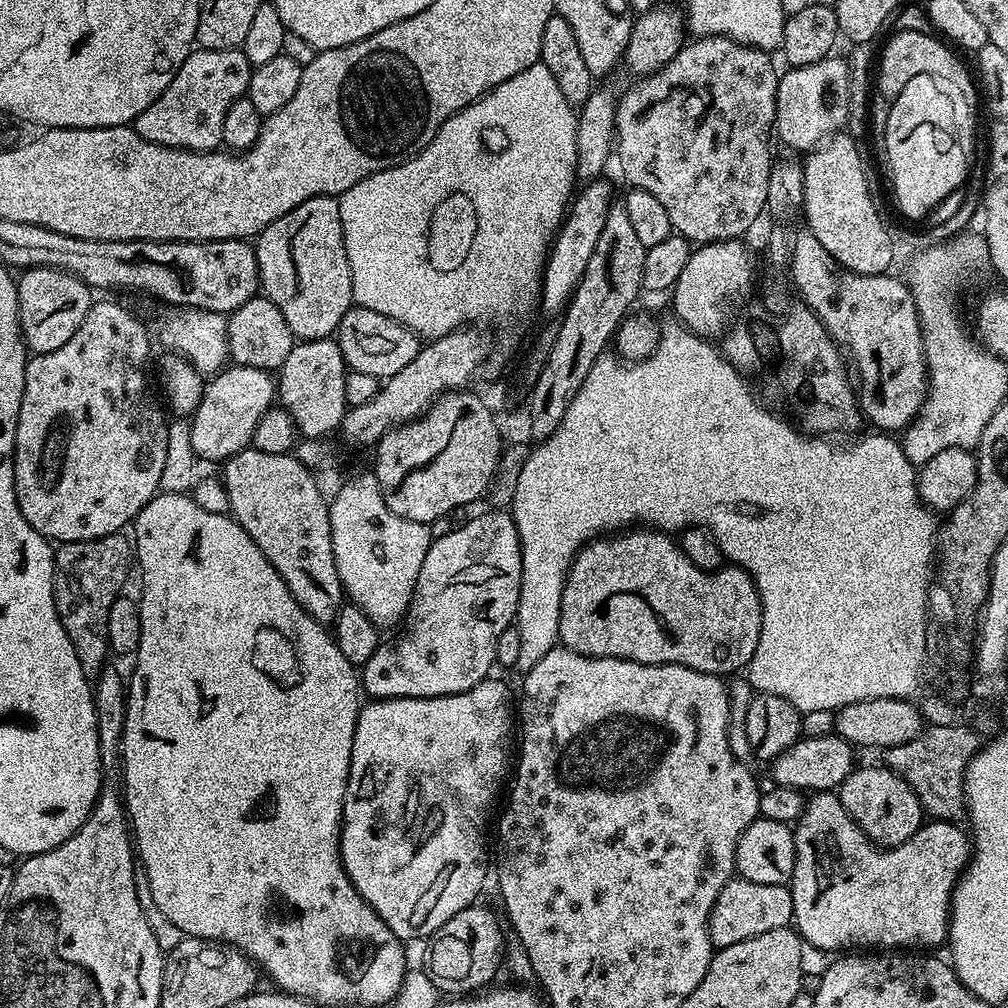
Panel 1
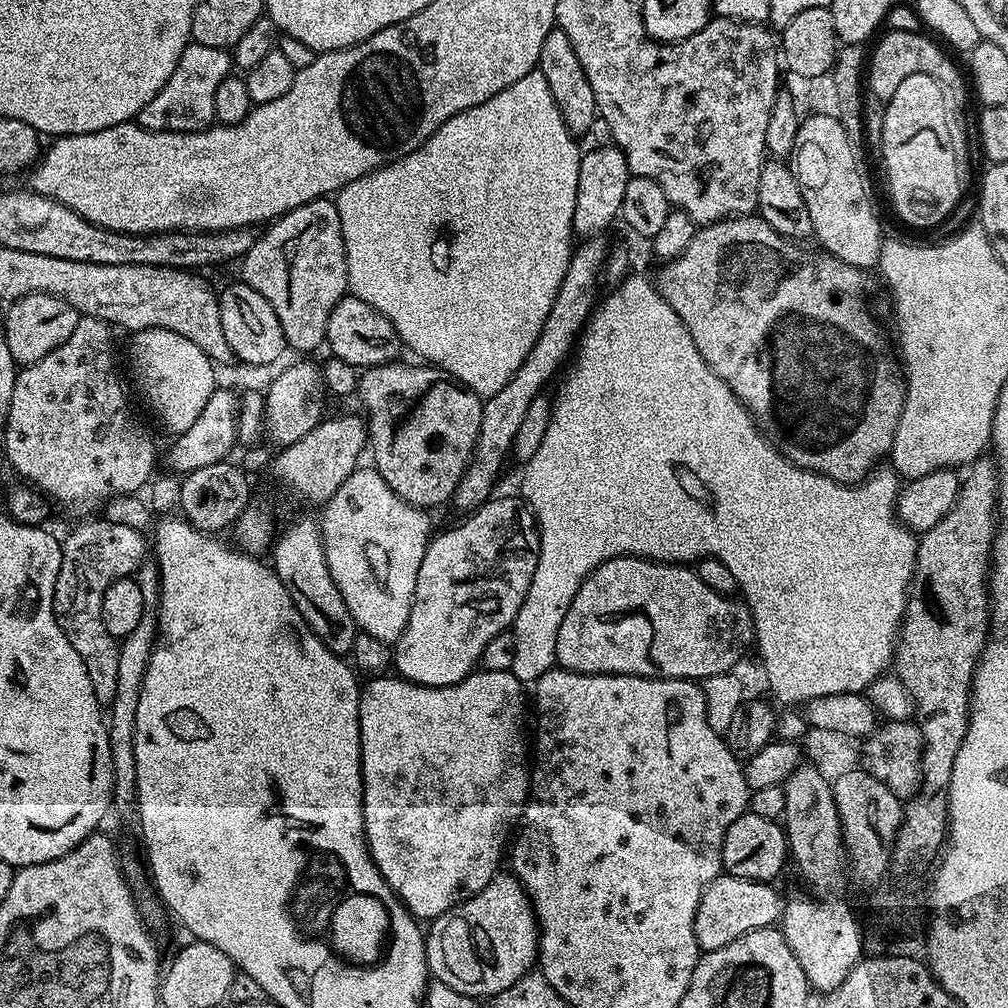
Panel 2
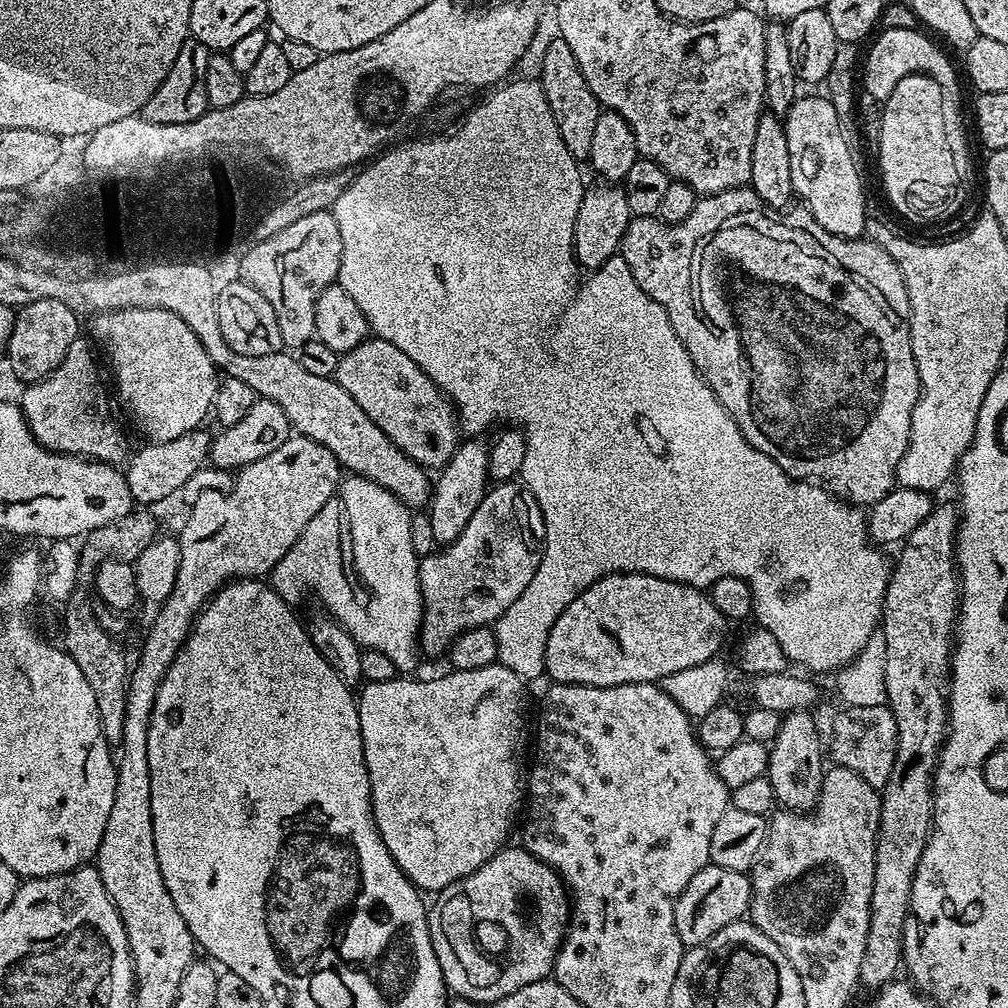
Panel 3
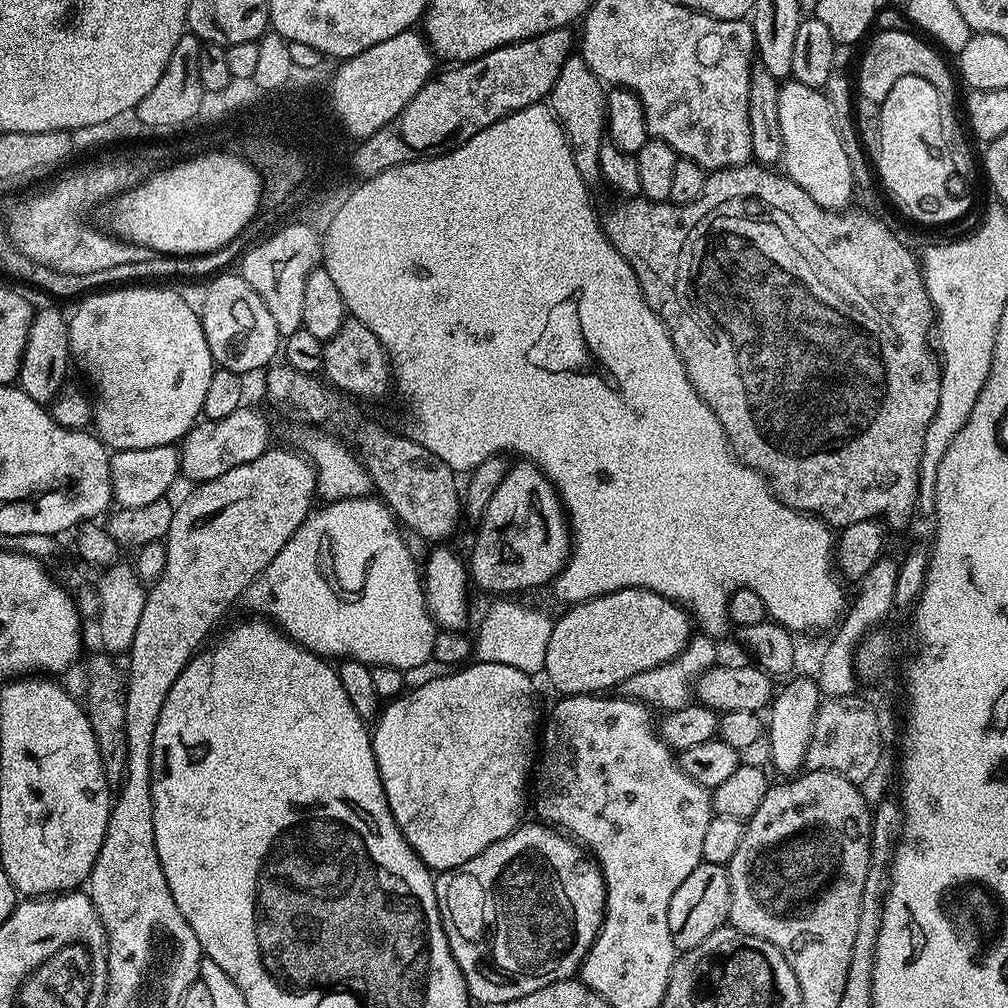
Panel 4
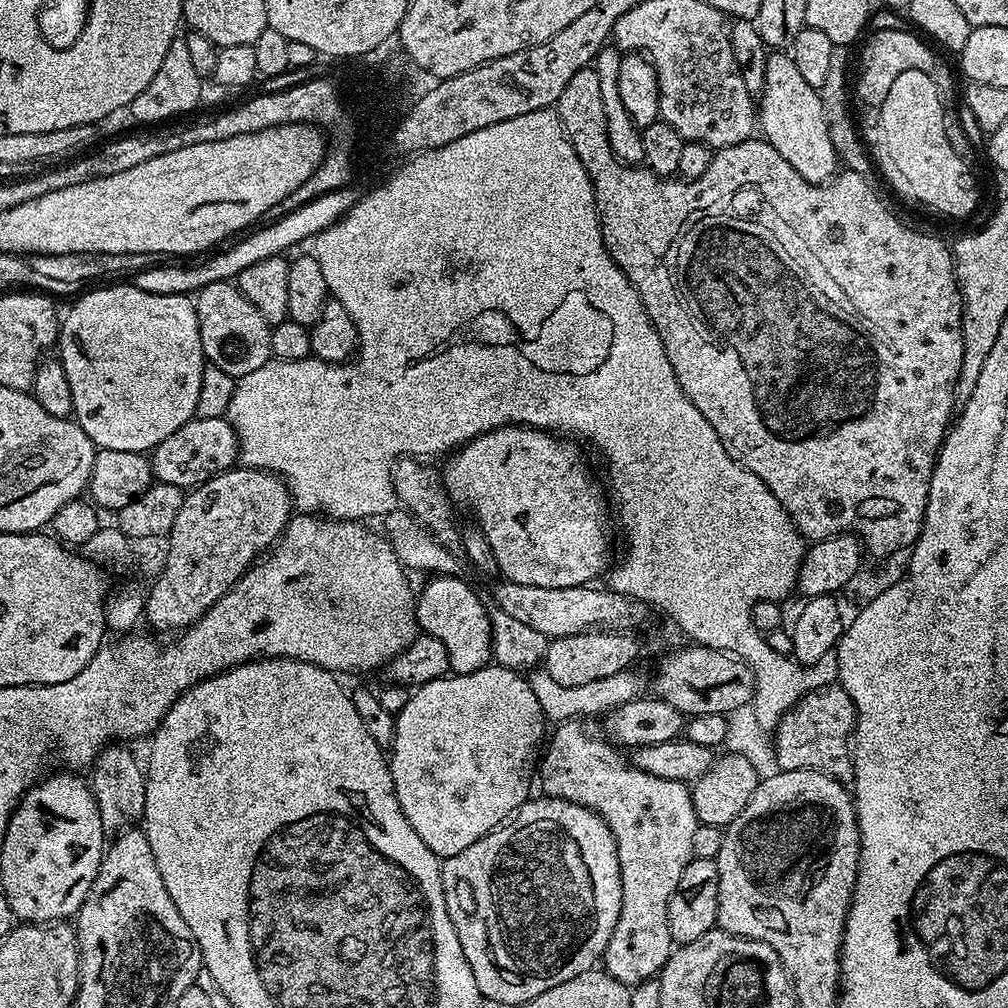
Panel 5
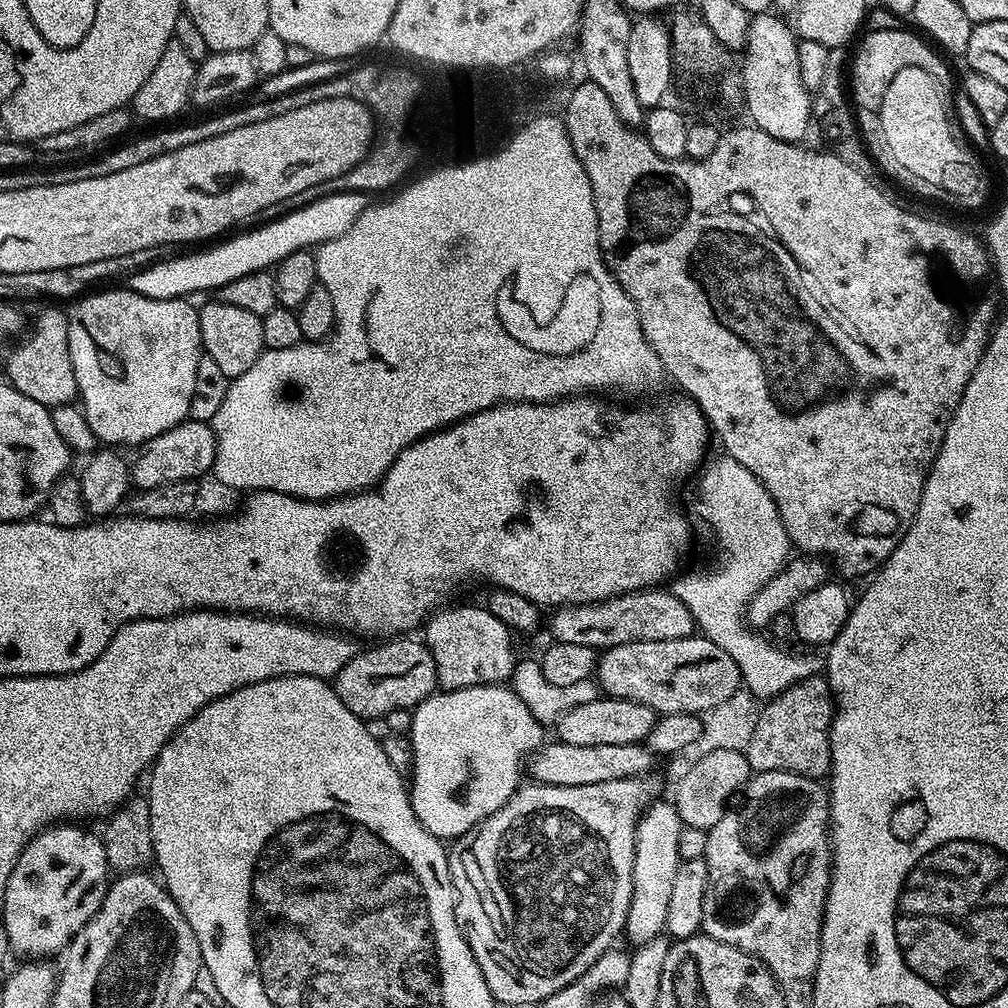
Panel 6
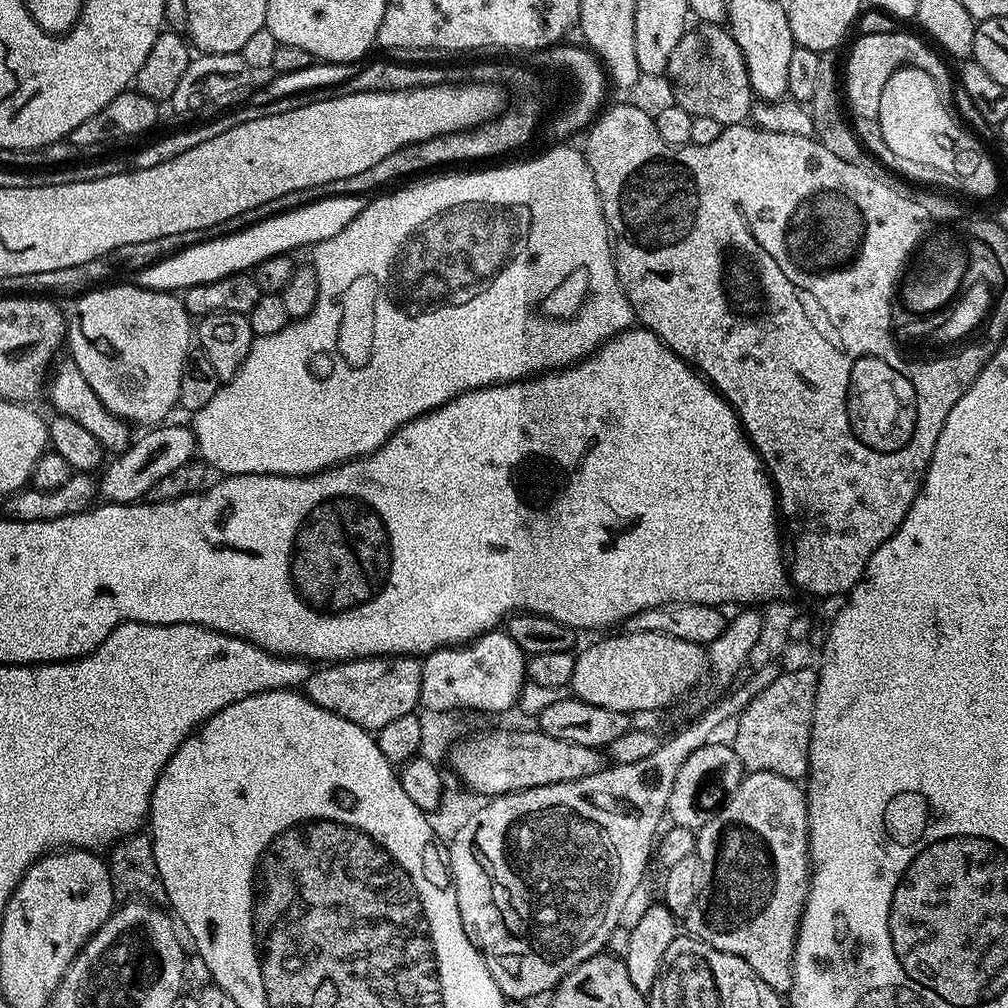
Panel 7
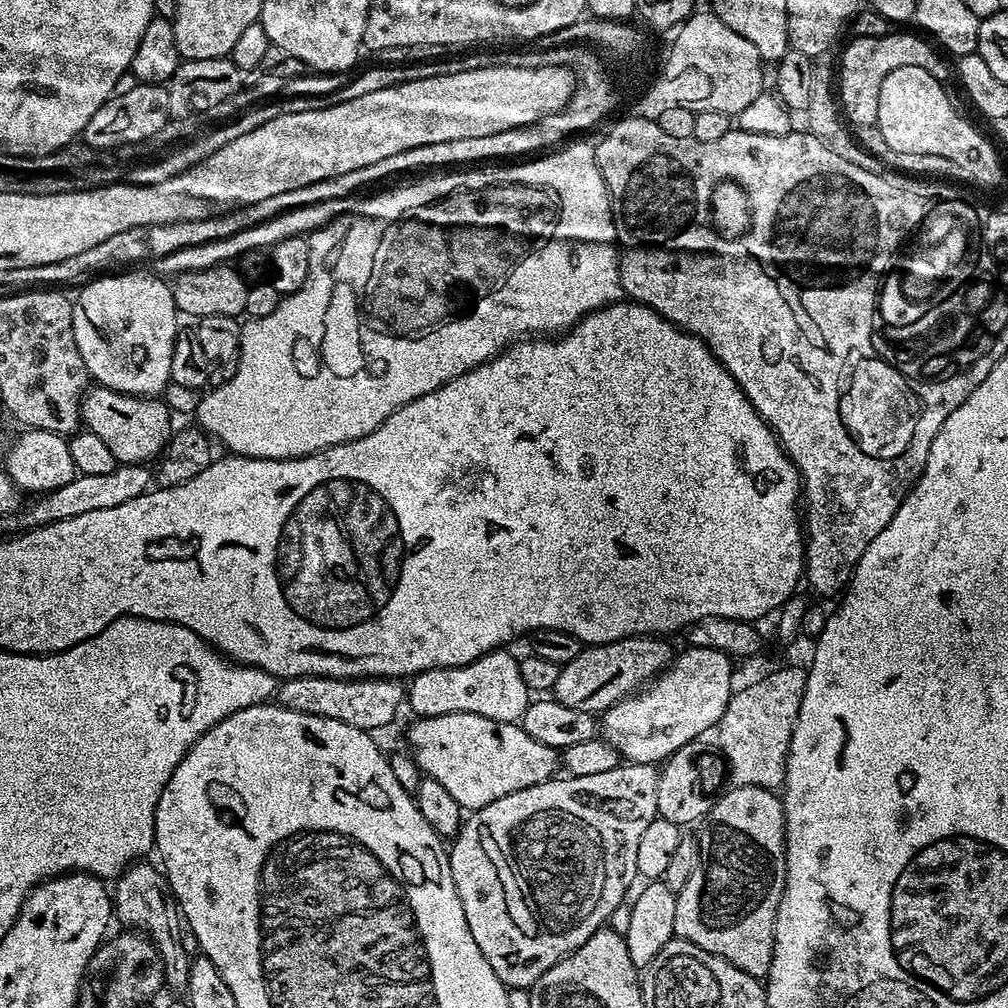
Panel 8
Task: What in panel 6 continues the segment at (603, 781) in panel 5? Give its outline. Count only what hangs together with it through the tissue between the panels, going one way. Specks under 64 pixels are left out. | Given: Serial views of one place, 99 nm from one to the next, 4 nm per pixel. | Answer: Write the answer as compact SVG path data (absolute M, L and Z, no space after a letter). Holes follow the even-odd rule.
M663 798L649 804L636 824L632 897L628 917L624 923L624 932L632 946L650 942L650 938L664 932L666 910L670 906L670 889L674 886L674 874L678 874L681 861L678 854L678 834L681 827L675 803L668 801L667 804Z

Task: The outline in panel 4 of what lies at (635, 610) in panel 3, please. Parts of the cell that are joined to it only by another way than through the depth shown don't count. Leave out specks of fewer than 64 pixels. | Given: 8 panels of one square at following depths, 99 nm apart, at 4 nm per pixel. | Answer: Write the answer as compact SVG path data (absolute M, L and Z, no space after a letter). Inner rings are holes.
M623 588L614 590L605 596L596 596L593 600L584 600L580 604L573 604L559 617L555 617L550 634L550 642L546 646L546 662L544 663L543 675L548 676L548 680L557 688L557 693L565 696L591 696L593 694L604 694L609 690L619 689L625 682L626 678L634 678L634 674L642 674L654 670L654 666L662 666L666 662L675 660L677 656L684 653L694 636L694 620L687 608L683 604L677 604L675 600L668 600L662 594L654 590L645 588Z

